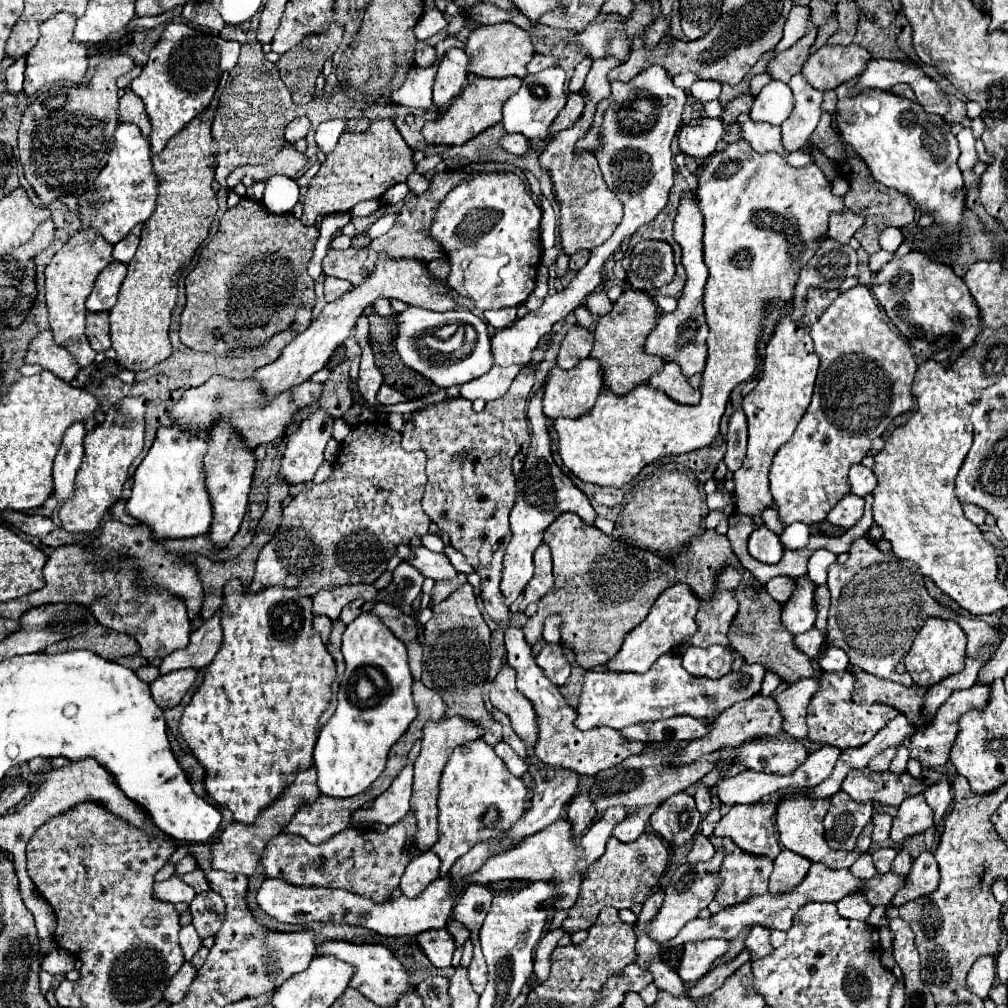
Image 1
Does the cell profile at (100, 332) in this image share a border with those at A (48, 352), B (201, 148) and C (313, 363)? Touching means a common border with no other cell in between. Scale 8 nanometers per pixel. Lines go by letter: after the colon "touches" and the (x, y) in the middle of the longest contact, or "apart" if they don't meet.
A: apart
B: touches (109, 329)
C: apart

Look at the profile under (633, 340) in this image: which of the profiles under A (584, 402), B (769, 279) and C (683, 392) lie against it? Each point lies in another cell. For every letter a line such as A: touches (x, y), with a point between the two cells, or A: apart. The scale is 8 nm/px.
A: touches (601, 368)
B: touches (626, 392)
C: touches (656, 372)

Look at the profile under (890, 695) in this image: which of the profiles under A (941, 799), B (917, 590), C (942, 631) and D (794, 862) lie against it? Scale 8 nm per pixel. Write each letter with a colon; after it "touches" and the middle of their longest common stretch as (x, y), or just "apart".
A: apart
B: touches (880, 677)
C: touches (920, 685)
D: apart

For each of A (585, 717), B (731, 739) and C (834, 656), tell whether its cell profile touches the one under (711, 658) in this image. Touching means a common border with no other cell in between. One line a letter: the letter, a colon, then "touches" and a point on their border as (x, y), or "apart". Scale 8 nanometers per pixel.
A: touches (698, 676)
B: apart
C: apart

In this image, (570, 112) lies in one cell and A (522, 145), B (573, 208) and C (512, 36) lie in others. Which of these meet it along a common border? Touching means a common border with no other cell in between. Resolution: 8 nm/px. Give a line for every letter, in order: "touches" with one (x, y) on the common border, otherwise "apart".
A: apart
B: touches (575, 119)
C: apart

